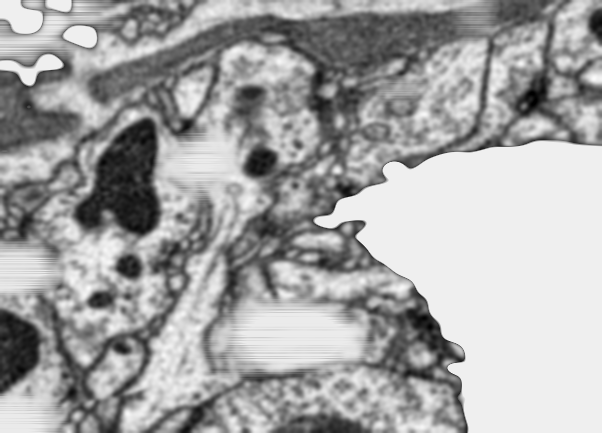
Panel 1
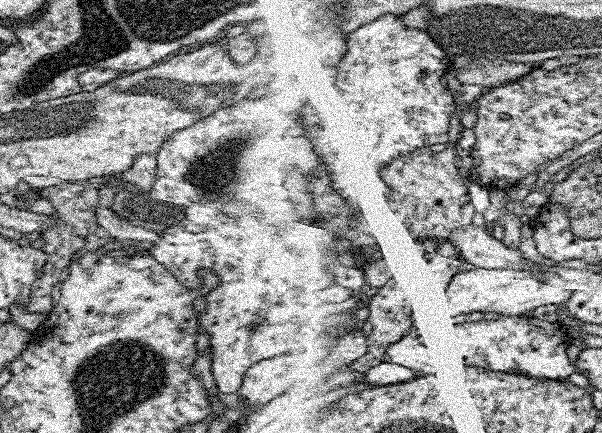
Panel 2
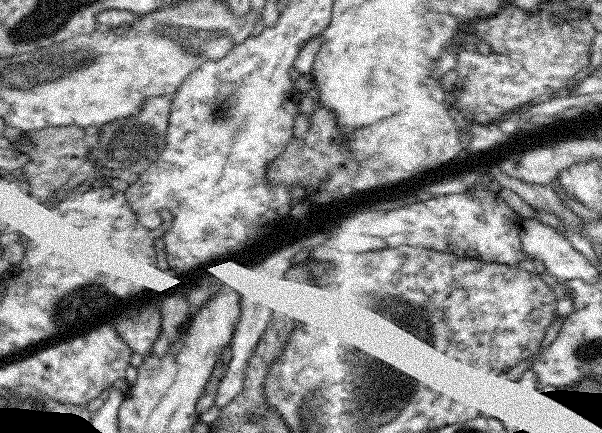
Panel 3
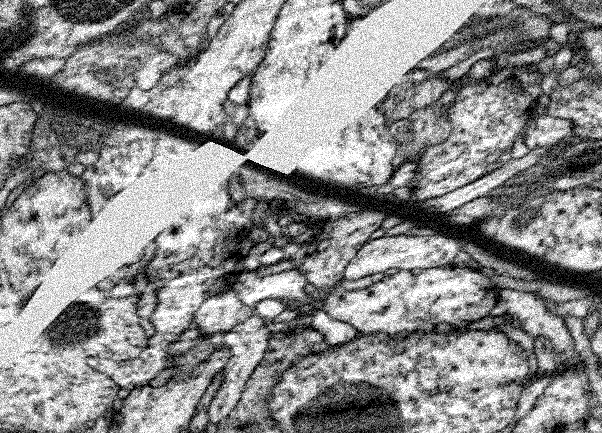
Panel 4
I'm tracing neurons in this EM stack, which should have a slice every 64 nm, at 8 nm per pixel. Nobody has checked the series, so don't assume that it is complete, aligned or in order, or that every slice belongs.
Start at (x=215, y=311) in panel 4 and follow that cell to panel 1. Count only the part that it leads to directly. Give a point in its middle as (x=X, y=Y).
(x=124, y=358)

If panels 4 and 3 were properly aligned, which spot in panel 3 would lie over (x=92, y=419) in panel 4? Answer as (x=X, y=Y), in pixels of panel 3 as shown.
(x=106, y=386)

